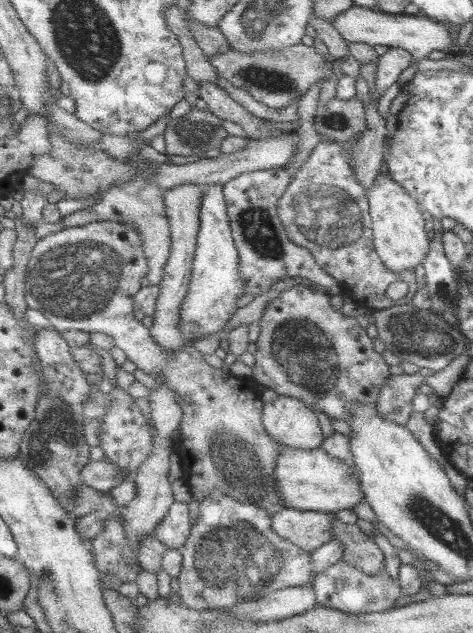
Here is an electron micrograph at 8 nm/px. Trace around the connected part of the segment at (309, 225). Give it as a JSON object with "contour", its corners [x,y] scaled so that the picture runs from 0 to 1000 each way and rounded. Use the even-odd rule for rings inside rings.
{"contour":[[[759,213],[740,218],[736,223],[712,224],[710,227],[674,223],[660,234],[647,254],[617,273],[611,291],[600,305],[588,313],[581,329],[586,344],[603,362],[611,379],[653,397],[670,420],[721,452],[723,463],[748,472],[753,485],[808,490],[833,482],[865,480],[877,466],[882,452],[871,427],[846,431],[827,430],[801,411],[789,392],[784,346],[780,344],[772,299],[759,294],[757,284],[746,275],[746,267],[734,256],[738,254],[738,235],[742,235],[746,226],[753,226],[757,218]],[[837,444],[858,447],[863,460],[856,469],[831,476],[812,464],[820,450],[829,450]]]}

